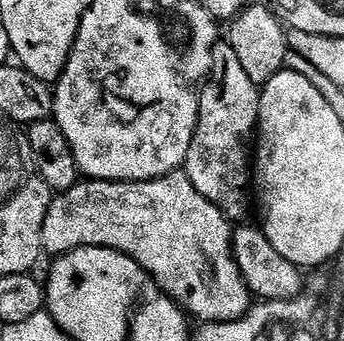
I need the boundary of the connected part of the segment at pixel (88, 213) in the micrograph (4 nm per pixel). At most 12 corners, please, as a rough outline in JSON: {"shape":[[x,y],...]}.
{"shape":[[178,169],[79,181],[41,250],[110,247],[202,324],[249,312],[225,214]]}

